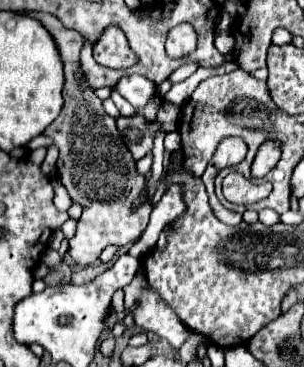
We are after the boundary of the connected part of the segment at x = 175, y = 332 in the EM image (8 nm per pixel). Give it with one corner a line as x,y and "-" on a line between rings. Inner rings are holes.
140,273
132,283
124,287
124,295
126,295
126,309
134,311
132,317
138,327
164,337
166,341
170,341
174,349
182,347
190,331
186,329
186,325
182,325
182,321
174,315
174,311
166,307
166,301
156,295
156,291
144,281
-
136,301
140,301
140,307
134,305

